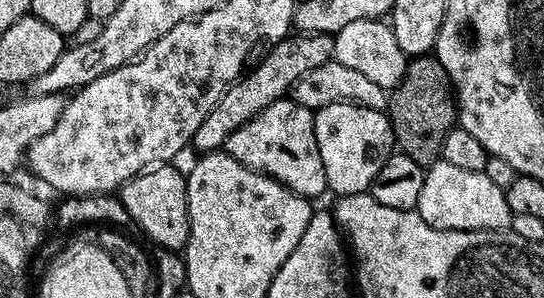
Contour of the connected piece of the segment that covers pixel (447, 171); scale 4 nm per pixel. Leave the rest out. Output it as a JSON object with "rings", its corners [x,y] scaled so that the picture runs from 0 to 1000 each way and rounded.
{"rings":[[[796,547],[783,574],[779,634],[772,634],[772,674],[765,698],[772,728],[801,768],[838,775],[928,775],[941,732],[925,628],[897,607],[892,574],[860,581],[838,554]]]}

